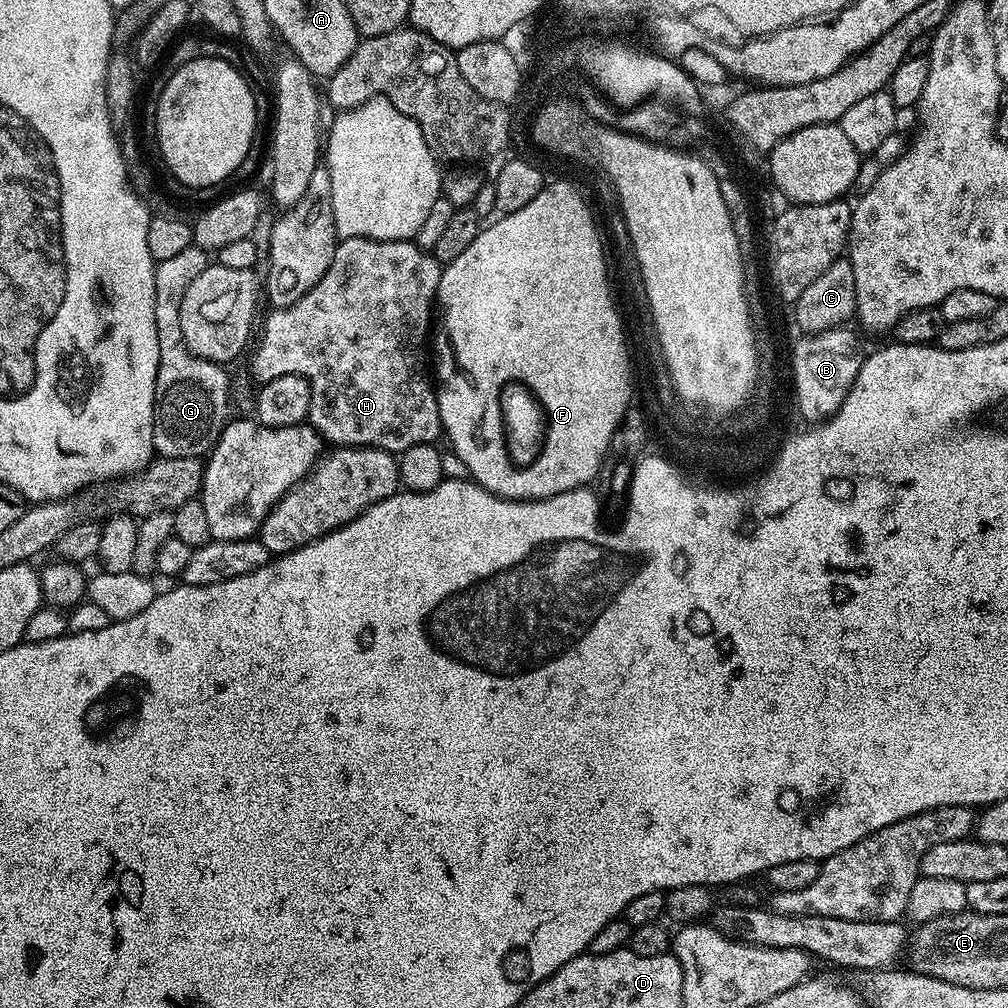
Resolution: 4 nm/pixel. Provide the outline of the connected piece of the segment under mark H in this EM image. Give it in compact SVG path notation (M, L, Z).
M361 236L341 239L330 270L322 274L322 282L302 294L294 306L269 311L252 356L255 383L262 385L284 374L305 376L312 385L307 423L327 443L329 440L329 445L381 448L383 452L399 454L410 450L410 446L436 444L444 427L430 371L430 348L424 343L430 340L428 323L434 320L441 271L435 255L412 240L371 240Z

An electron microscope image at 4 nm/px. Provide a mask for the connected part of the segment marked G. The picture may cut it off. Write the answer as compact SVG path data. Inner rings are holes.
M198 247L182 250L174 258L159 261L154 274L154 322L158 330L158 378L154 410L153 449L170 458L207 457L229 419L228 368L198 358L186 346L180 321L182 300L190 282L202 274L210 263L209 253Z

